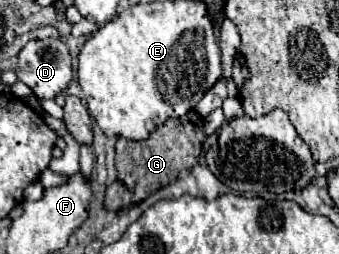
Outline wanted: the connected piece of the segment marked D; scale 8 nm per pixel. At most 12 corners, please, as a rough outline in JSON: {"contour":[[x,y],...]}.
{"contour":[[32,40],[16,74],[36,98],[54,98],[72,80],[68,48]]}

